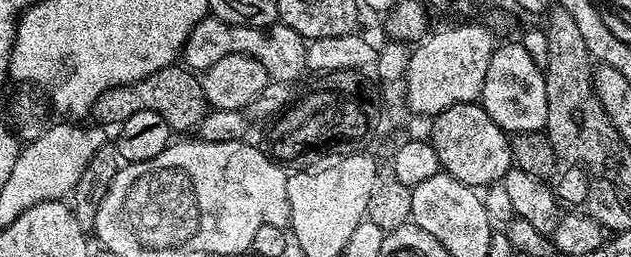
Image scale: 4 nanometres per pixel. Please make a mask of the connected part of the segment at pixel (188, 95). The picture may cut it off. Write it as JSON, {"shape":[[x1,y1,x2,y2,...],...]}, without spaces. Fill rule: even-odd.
{"shape":[[173,64,137,82,110,88,97,100,94,114,95,117,101,118,97,118,101,123,119,124,125,122,130,116,134,116,134,112,143,110,158,112,158,116,162,116,162,120,166,120,166,124,173,132,180,132,180,130,192,132,207,116,210,107,204,95,203,81,183,65]]}

